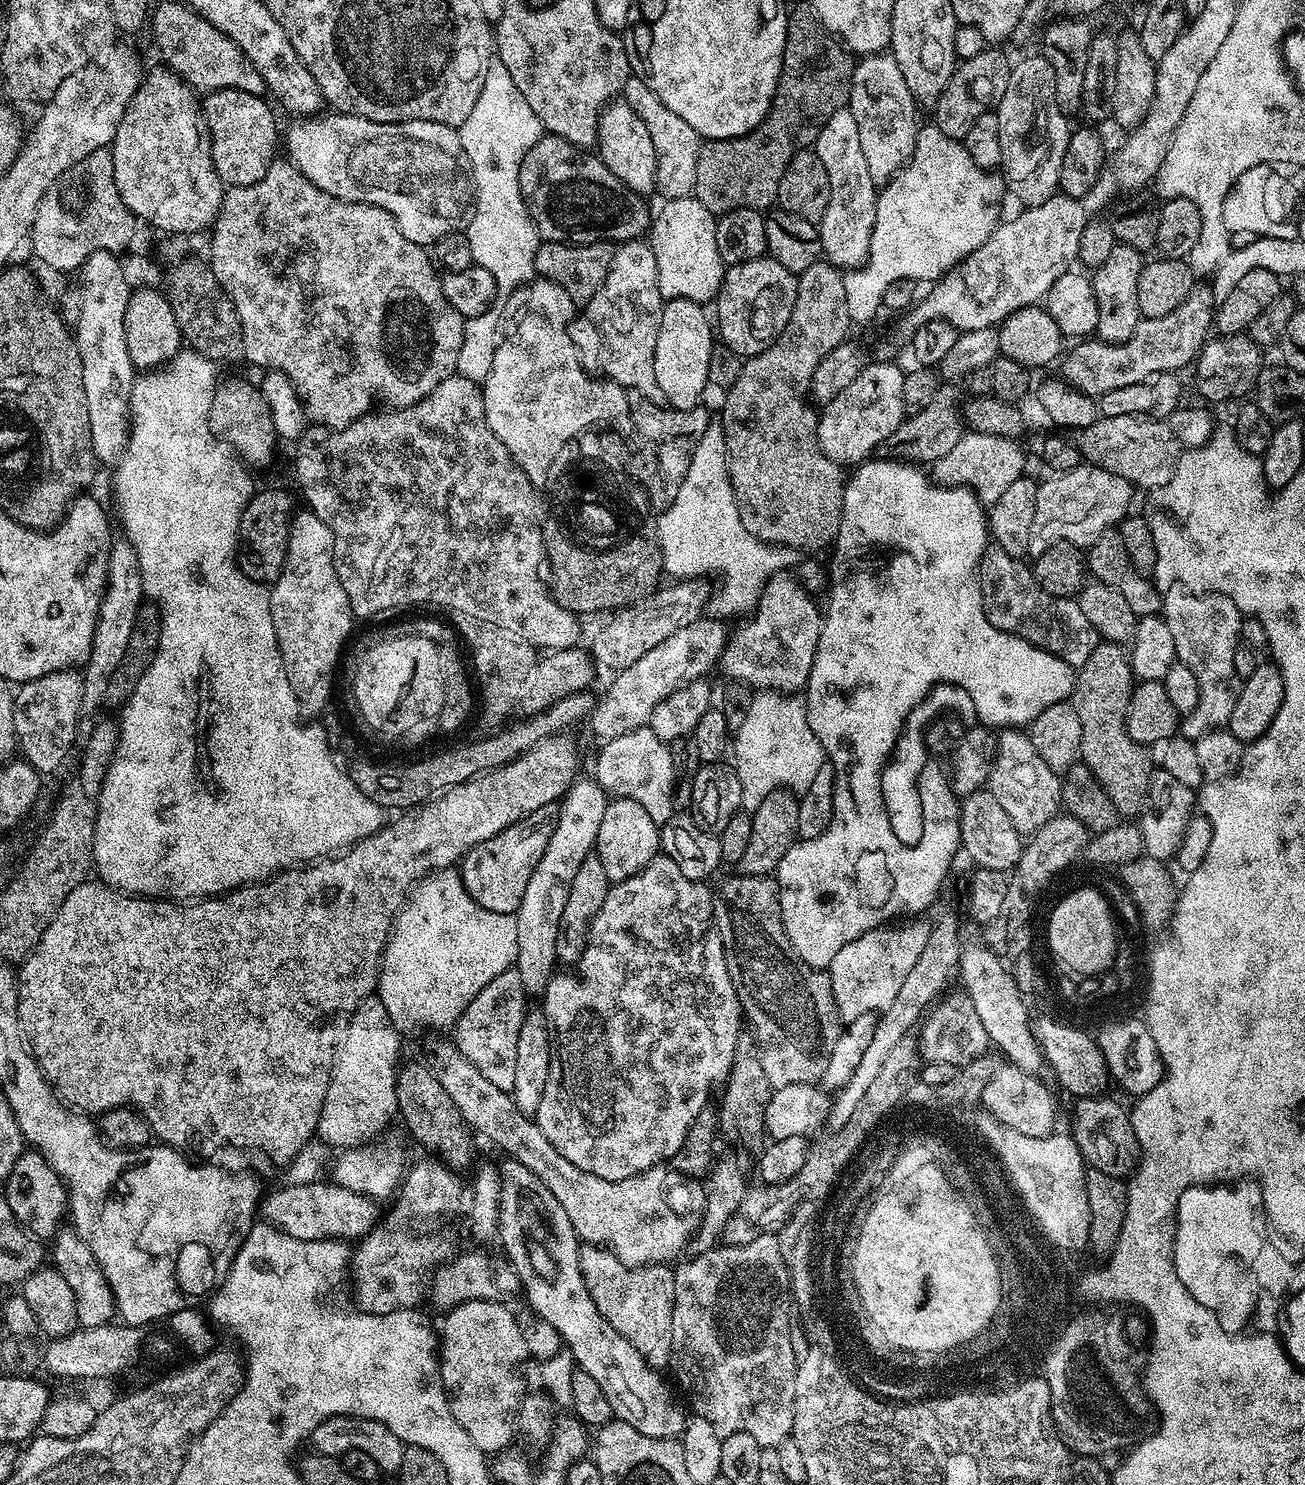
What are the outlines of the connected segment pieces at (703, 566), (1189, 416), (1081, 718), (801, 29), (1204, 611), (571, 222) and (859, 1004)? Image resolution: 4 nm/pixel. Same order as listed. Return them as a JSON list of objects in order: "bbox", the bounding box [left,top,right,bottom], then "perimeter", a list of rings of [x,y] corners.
[{"bbox":[656,422,802,612],"perimeter":[[[718,422],[706,425],[704,432],[699,433],[698,446],[694,446],[694,454],[690,458],[690,470],[686,470],[686,478],[682,486],[678,486],[678,498],[670,502],[666,511],[659,513],[656,533],[664,568],[671,568],[672,572],[679,572],[681,575],[689,575],[694,580],[720,576],[720,601],[716,604],[720,612],[755,609],[768,577],[776,575],[777,572],[795,569],[802,559],[801,549],[762,544],[758,538],[748,533],[746,526],[742,526],[742,518],[738,518],[738,506],[728,473],[726,434],[724,427]]]},{"bbox":[1074,406,1213,493],"perimeter":[[[1181,406],[1175,408],[1170,414],[1158,417],[1135,416],[1134,414],[1100,416],[1094,420],[1092,425],[1079,429],[1075,433],[1074,443],[1087,463],[1110,470],[1129,480],[1137,489],[1144,488],[1143,491],[1149,493],[1166,486],[1166,482],[1170,482],[1170,478],[1174,478],[1174,470],[1178,466],[1182,454],[1202,446],[1212,437],[1213,431],[1212,416],[1206,409]]]},{"bbox":[1070,642,1146,790],"perimeter":[[[1101,642],[1094,646],[1094,654],[1090,654],[1090,658],[1086,658],[1084,665],[1075,673],[1075,684],[1070,697],[1070,703],[1078,714],[1078,722],[1082,722],[1079,759],[1101,784],[1112,790],[1121,787],[1120,780],[1124,784],[1136,784],[1140,779],[1141,783],[1146,776],[1146,772],[1139,768],[1141,749],[1128,736],[1124,725],[1124,715],[1128,713],[1133,687],[1134,677],[1129,653],[1115,642]]]},{"bbox":[694,6,854,214],"perimeter":[[[807,6],[796,8],[787,13],[788,29],[786,46],[782,58],[782,70],[778,78],[776,93],[772,99],[766,118],[754,130],[741,136],[725,140],[704,140],[698,150],[698,170],[694,170],[694,196],[703,206],[715,214],[723,214],[739,208],[759,208],[768,210],[776,204],[778,186],[790,158],[796,152],[811,149],[816,143],[818,134],[826,122],[839,110],[845,107],[850,94],[854,60],[843,44],[820,25],[816,13]]]},{"bbox":[1162,584,1242,742],"perimeter":[[[1171,584],[1162,592],[1162,615],[1166,626],[1170,626],[1170,634],[1174,637],[1174,650],[1179,663],[1194,674],[1198,680],[1198,706],[1194,710],[1183,713],[1178,725],[1179,735],[1195,742],[1211,732],[1221,731],[1230,722],[1230,713],[1234,710],[1234,702],[1238,702],[1238,694],[1242,683],[1241,677],[1234,670],[1234,654],[1241,647],[1240,625],[1242,614],[1230,598],[1219,596],[1217,592],[1191,592],[1181,584]]]},{"bbox":[518,134,654,244],"perimeter":[[[544,134],[522,158],[518,186],[536,233],[541,241],[556,236],[553,244],[639,240],[649,231],[654,217],[652,212],[648,213],[649,201],[622,186],[622,182],[606,170],[599,155],[551,134]]]},{"bbox":[826,918,930,1022],"perimeter":[[[912,918],[907,922],[897,923],[895,926],[881,926],[870,930],[854,942],[842,946],[838,954],[834,954],[832,965],[827,968],[826,973],[833,984],[837,1010],[845,1021],[850,1022],[862,1014],[879,1014],[886,1006],[890,1006],[890,1002],[894,1002],[902,982],[906,982],[906,974],[910,974],[914,962],[918,962],[918,957],[922,955],[922,950],[926,947],[929,931],[930,924],[927,924],[924,918]]]}]

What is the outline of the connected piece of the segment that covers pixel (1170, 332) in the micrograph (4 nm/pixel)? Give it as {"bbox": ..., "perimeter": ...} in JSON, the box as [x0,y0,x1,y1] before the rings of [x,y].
{"bbox":[1062,287,1214,398],"perimeter":[[[1193,287],[1192,293],[1178,306],[1178,310],[1170,310],[1170,314],[1162,314],[1162,318],[1141,319],[1139,326],[1126,338],[1126,342],[1121,344],[1111,344],[1099,338],[1084,338],[1072,349],[1067,349],[1064,360],[1064,374],[1062,380],[1077,391],[1083,392],[1087,396],[1098,398],[1102,394],[1110,394],[1110,390],[1119,390],[1122,386],[1134,386],[1134,382],[1142,382],[1151,376],[1157,376],[1163,372],[1179,373],[1180,368],[1184,368],[1193,363],[1200,354],[1200,349],[1204,347],[1209,339],[1210,329],[1214,324],[1214,292],[1211,287]]]}

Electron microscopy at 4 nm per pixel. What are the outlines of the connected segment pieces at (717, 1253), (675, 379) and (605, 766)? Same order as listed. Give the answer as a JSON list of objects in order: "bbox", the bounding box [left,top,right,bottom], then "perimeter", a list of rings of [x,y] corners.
[{"bbox":[670,1234,796,1449],"perimeter":[[[765,1234],[749,1244],[717,1246],[693,1257],[674,1268],[670,1372],[676,1375],[691,1411],[706,1418],[721,1438],[741,1432],[750,1434],[762,1449],[776,1448],[792,1435],[796,1374],[791,1345],[793,1299],[780,1241],[775,1235]]]},{"bbox":[654,300,714,410],"perimeter":[[[671,300],[665,303],[662,310],[662,322],[658,326],[658,346],[654,346],[654,378],[662,389],[664,404],[678,410],[693,410],[700,400],[704,388],[709,387],[708,371],[710,370],[710,354],[714,343],[714,324],[703,312],[699,303],[692,300]]]},{"bbox":[594,727,674,825],"perimeter":[[[655,727],[630,730],[630,734],[622,734],[622,738],[614,738],[603,745],[604,748],[596,756],[596,773],[594,779],[603,792],[609,797],[630,798],[630,802],[638,802],[654,822],[663,825],[674,814],[673,810],[673,770],[672,749],[669,747]]]}]

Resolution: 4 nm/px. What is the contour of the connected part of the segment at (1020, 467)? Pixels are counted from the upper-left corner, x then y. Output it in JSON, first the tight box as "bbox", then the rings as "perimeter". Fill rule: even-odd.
{"bbox":[930,430,1025,506],"perimeter":[[[968,430],[947,455],[930,464],[930,474],[937,484],[971,488],[981,504],[991,506],[1002,498],[1010,482],[1018,482],[1018,478],[1025,475],[1024,452],[1020,446],[1010,438]]]}

